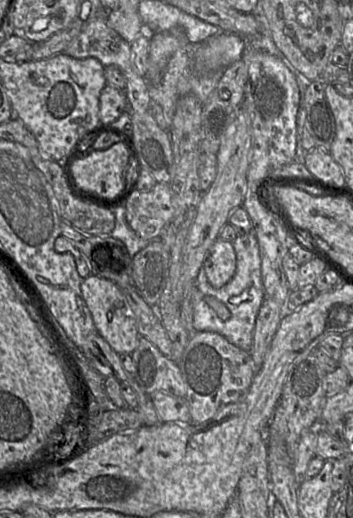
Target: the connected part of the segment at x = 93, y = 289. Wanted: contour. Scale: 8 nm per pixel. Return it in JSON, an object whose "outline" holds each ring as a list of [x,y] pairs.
{"outline":[[[90,274],[81,282],[81,294],[99,335],[119,355],[130,355],[138,347],[140,335],[123,290],[107,278]]]}

